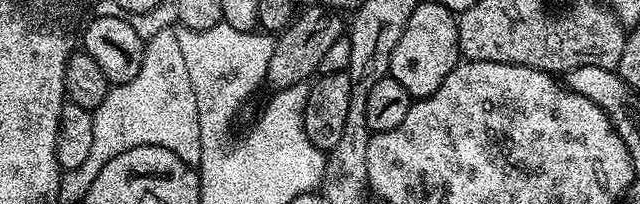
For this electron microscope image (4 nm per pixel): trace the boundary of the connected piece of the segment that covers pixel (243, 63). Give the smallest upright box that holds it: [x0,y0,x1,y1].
[172,22,275,187]

